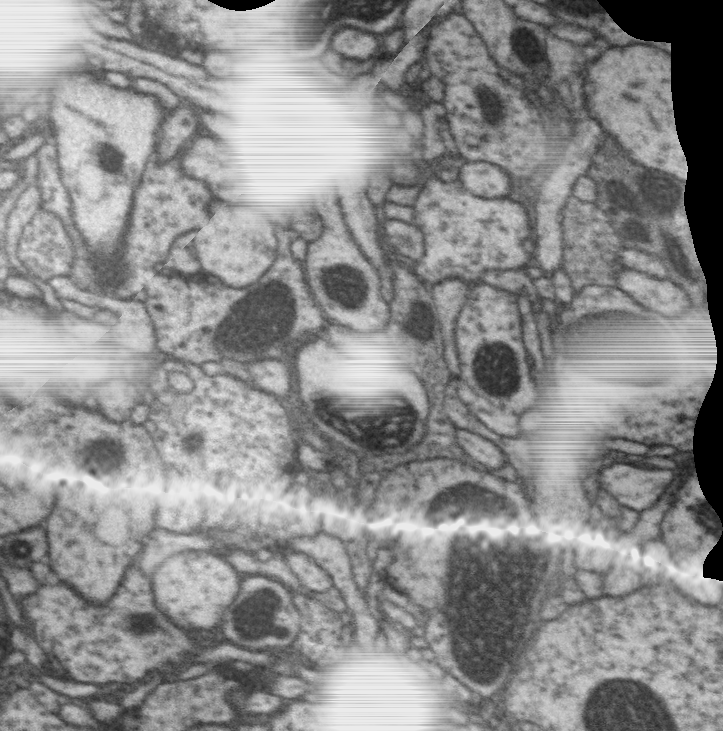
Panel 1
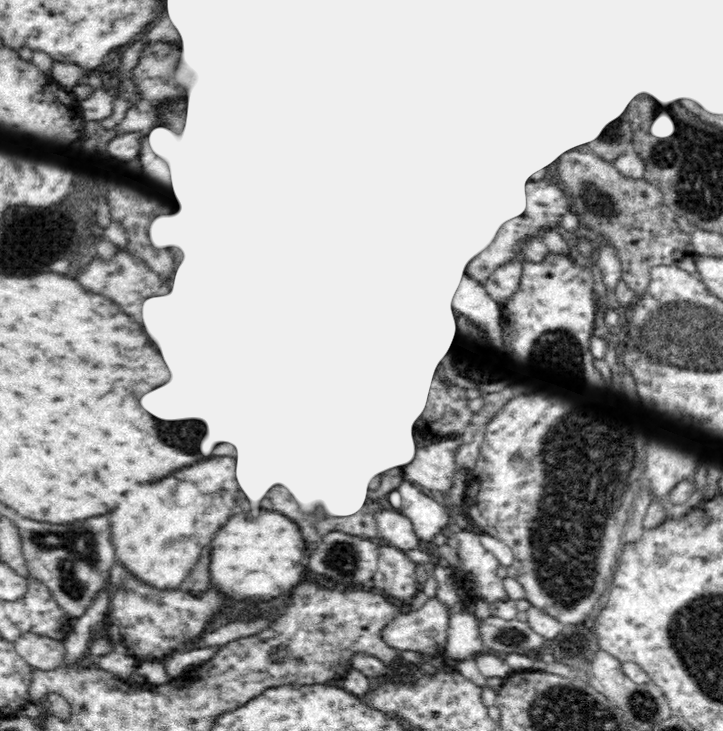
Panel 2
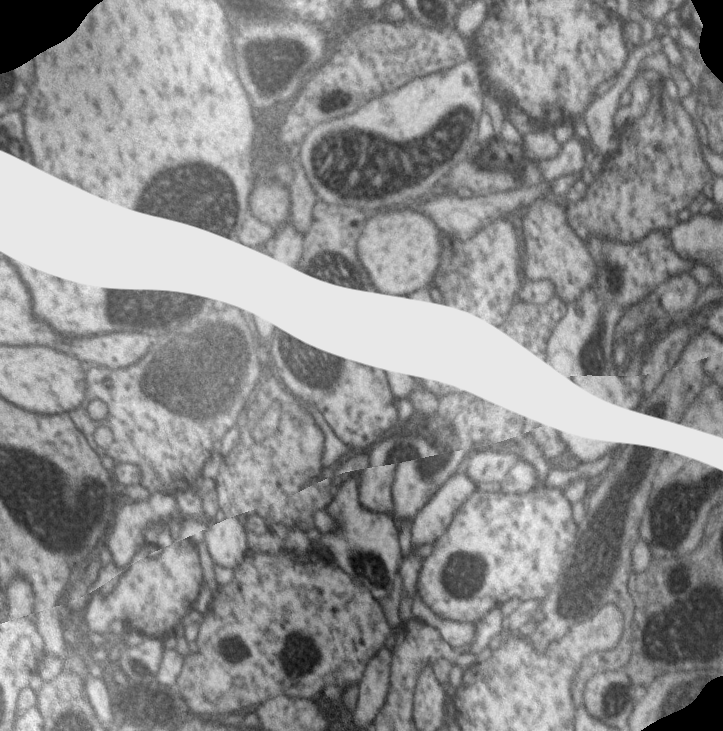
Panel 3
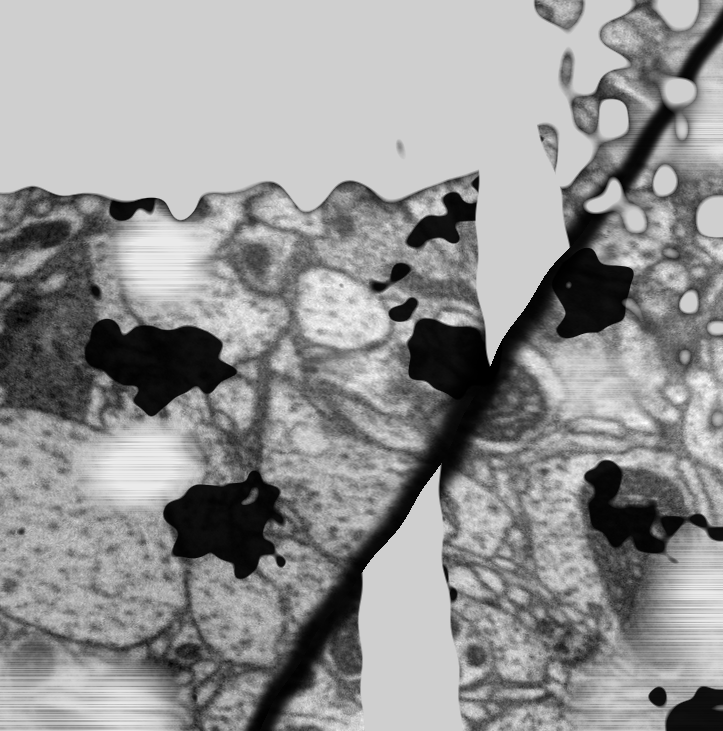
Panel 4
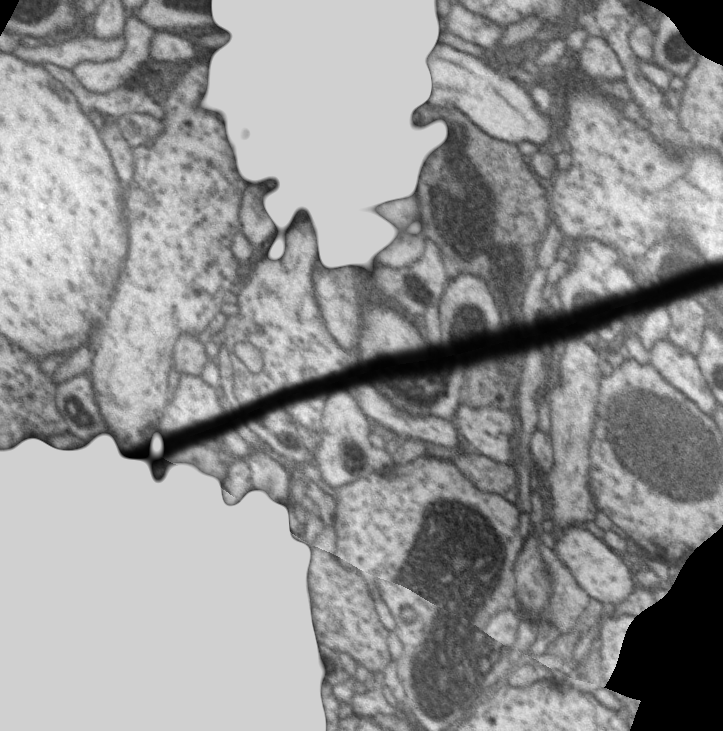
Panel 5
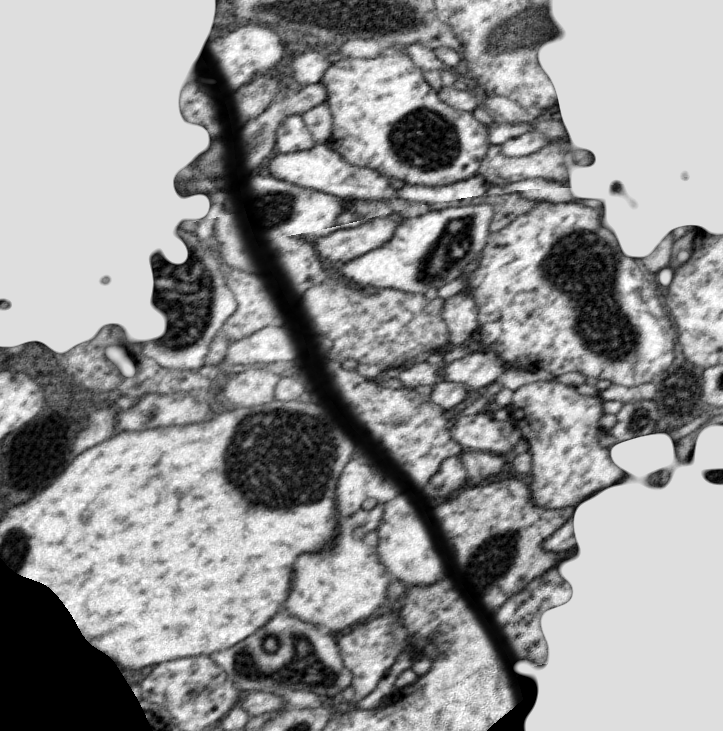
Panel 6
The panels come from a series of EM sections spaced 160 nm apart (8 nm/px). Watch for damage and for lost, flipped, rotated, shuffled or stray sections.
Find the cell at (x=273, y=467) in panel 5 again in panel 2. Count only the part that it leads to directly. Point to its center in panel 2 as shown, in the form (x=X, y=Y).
(x=397, y=530)

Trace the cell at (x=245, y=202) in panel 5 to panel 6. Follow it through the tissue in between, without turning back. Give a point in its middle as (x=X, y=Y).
(x=273, y=344)

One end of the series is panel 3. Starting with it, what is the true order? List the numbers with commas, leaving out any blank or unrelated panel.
3, 6, 2, 1, 4, 5

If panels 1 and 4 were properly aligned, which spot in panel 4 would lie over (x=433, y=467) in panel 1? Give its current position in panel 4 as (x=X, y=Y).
(x=575, y=460)

